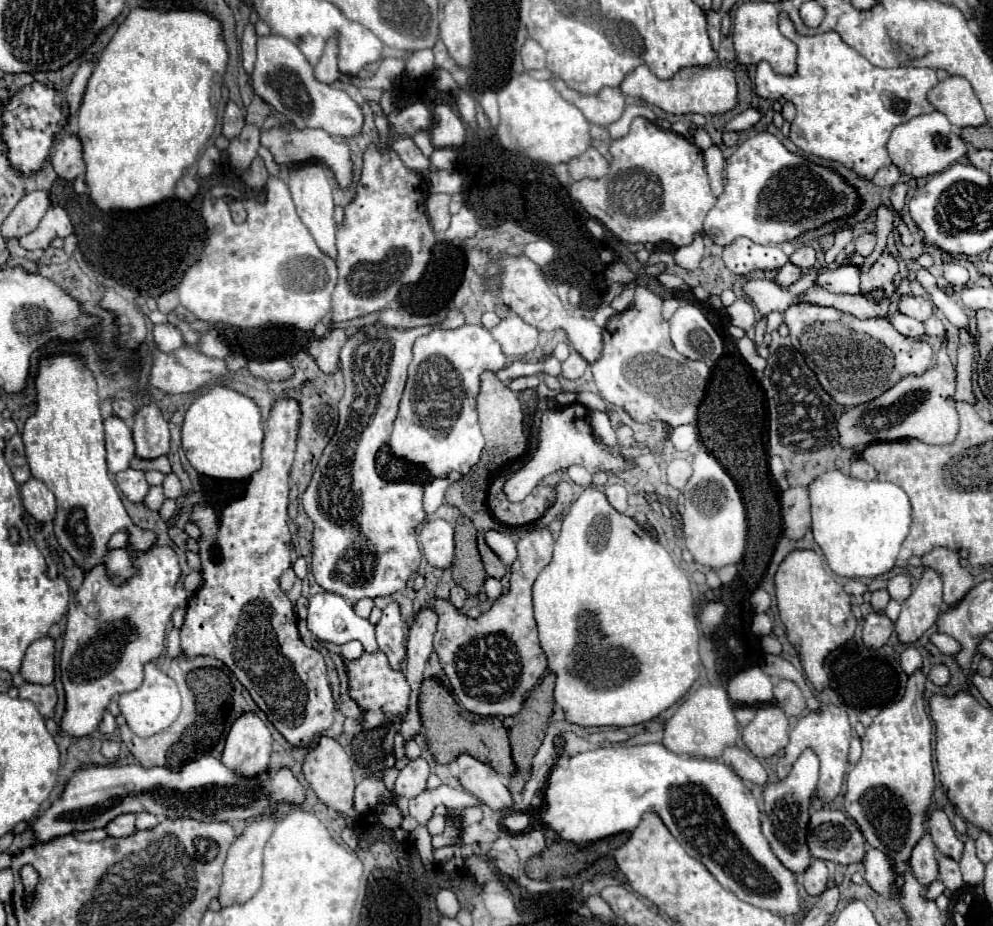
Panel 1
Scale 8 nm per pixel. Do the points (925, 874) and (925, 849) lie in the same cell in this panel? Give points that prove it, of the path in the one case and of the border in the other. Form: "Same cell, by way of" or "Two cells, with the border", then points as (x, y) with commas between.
Same cell, by way of (929, 870)

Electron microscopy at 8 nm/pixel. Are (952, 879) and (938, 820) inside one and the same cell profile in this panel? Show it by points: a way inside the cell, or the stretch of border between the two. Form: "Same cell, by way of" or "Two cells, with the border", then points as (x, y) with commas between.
Two cells, with the border (937, 853), (946, 855), (947, 857), (951, 857), (951, 859), (955, 859), (955, 861), (959, 862)

